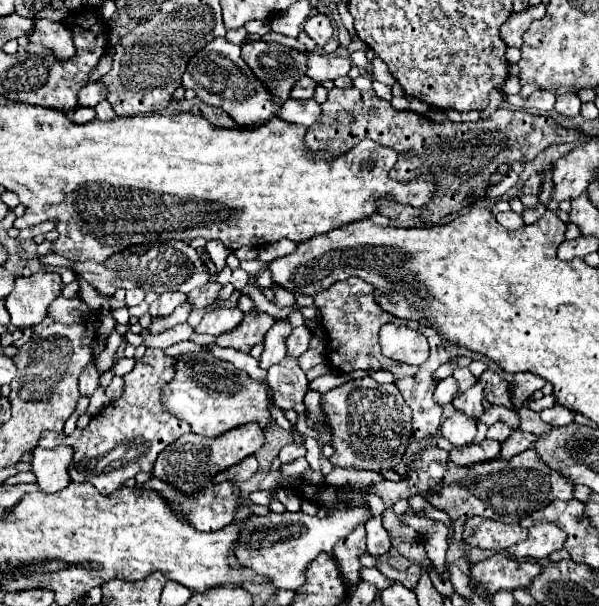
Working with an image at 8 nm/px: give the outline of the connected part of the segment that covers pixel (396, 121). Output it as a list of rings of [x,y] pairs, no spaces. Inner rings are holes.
[[[356,87],[348,89],[332,89],[328,99],[320,105],[320,119],[308,127],[304,145],[310,151],[324,151],[330,157],[340,157],[348,153],[362,139],[372,139],[380,145],[392,147],[400,153],[412,153],[412,157],[404,157],[394,165],[394,179],[412,181],[424,173],[436,177],[436,191],[430,205],[422,209],[414,209],[410,205],[396,207],[394,201],[380,201],[380,215],[398,223],[440,223],[444,217],[454,217],[470,209],[478,199],[486,199],[488,189],[492,187],[490,177],[498,171],[498,165],[514,161],[532,161],[542,149],[552,143],[570,143],[580,139],[582,135],[576,131],[568,131],[560,127],[552,117],[532,115],[526,111],[512,111],[506,107],[496,109],[488,119],[476,123],[434,123],[424,115],[414,111],[396,111],[390,101],[380,99],[378,95],[362,93]],[[338,111],[350,111],[356,121],[352,125],[336,123]]]

